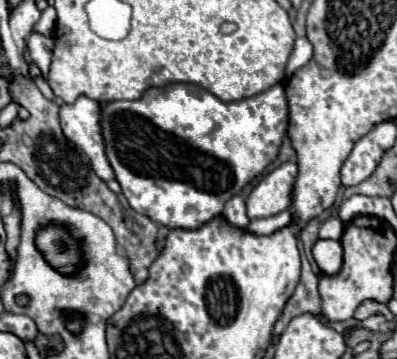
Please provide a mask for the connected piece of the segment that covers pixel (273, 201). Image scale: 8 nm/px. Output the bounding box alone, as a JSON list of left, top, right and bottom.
[247,162,297,220]

